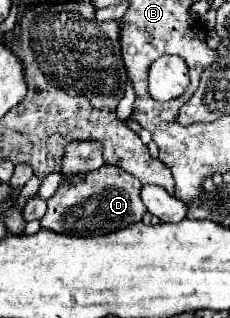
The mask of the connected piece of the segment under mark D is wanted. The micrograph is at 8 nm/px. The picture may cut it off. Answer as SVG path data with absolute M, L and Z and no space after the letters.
M103 165L97 171L89 171L85 175L73 175L65 183L59 185L57 193L47 201L47 213L41 219L41 227L73 235L73 237L97 237L113 231L121 231L147 213L145 205L139 197L141 183L137 177L121 171L121 167Z

